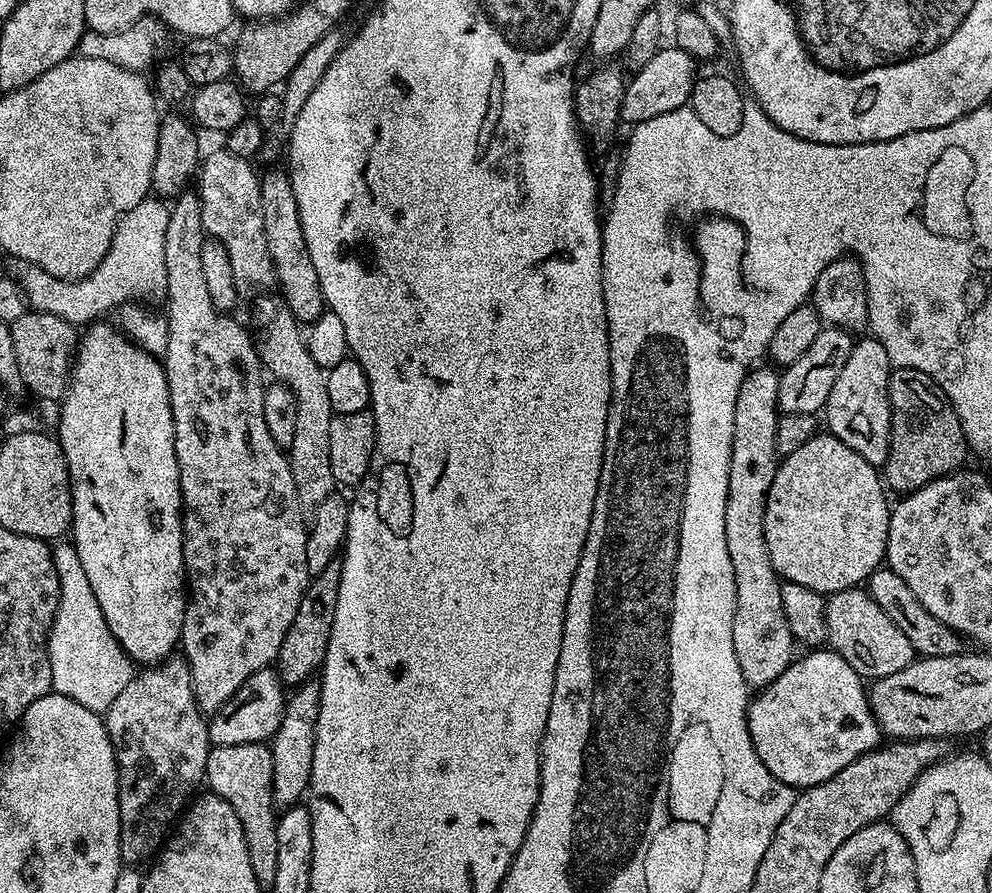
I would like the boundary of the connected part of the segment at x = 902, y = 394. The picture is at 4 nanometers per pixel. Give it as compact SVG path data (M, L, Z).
M893 368L888 377L888 401L892 407L892 433L888 460L883 464L882 472L889 489L915 490L931 480L937 480L939 476L951 476L953 472L965 467L964 459L968 456L969 441L964 435L952 403L940 389L938 382L934 382L934 378L922 374L922 370Z

